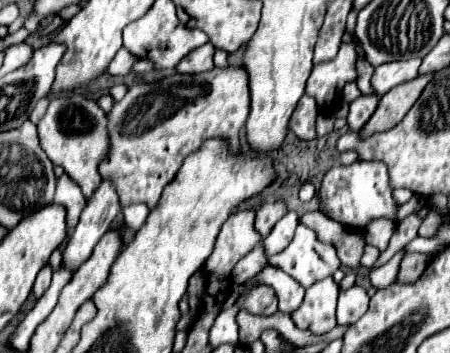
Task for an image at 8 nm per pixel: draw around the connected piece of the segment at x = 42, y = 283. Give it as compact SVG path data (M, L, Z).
M47 264L47 266L37 274L37 280L35 280L35 286L33 286L33 294L35 294L37 298L41 298L41 294L49 288L49 284L51 284L51 276L53 276L53 268L51 268L51 264Z

